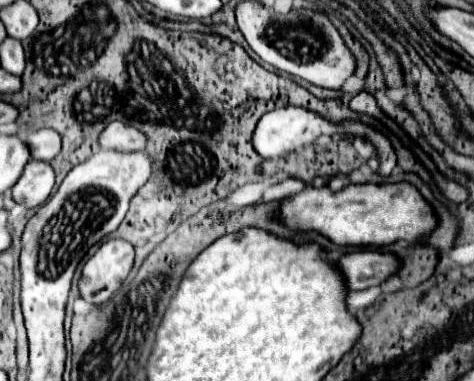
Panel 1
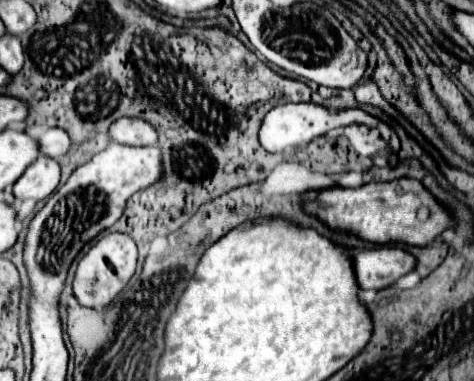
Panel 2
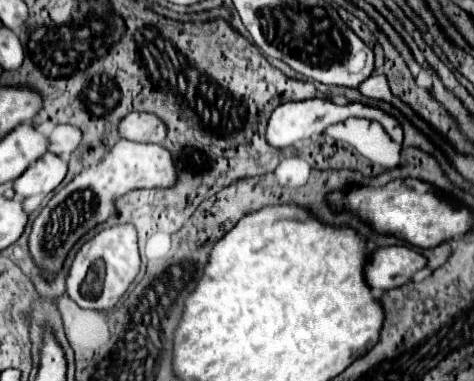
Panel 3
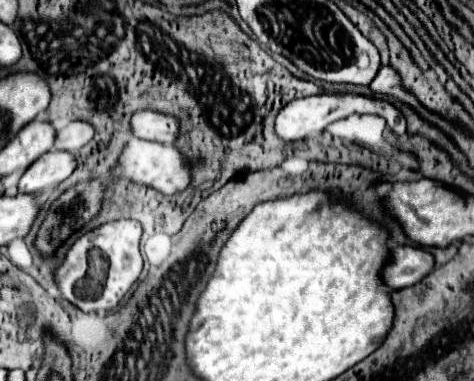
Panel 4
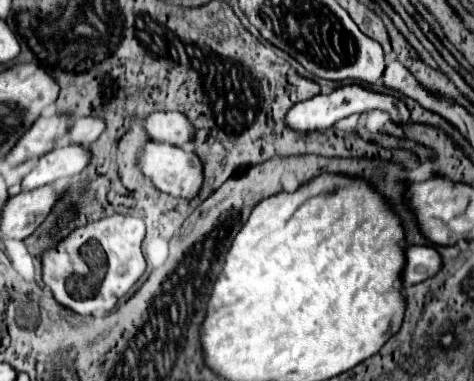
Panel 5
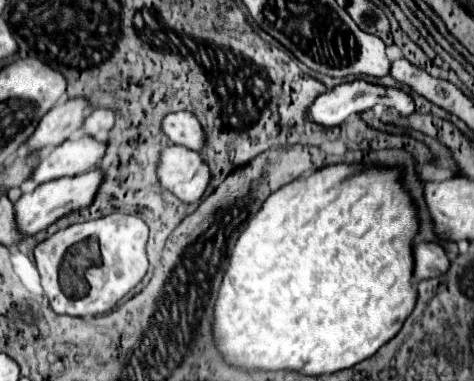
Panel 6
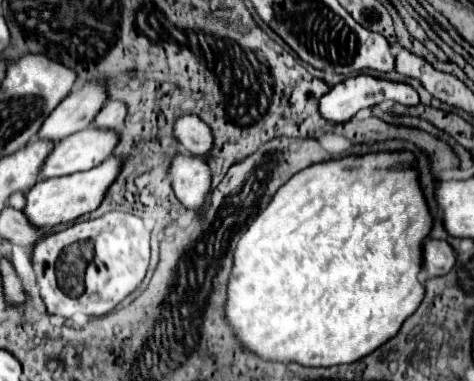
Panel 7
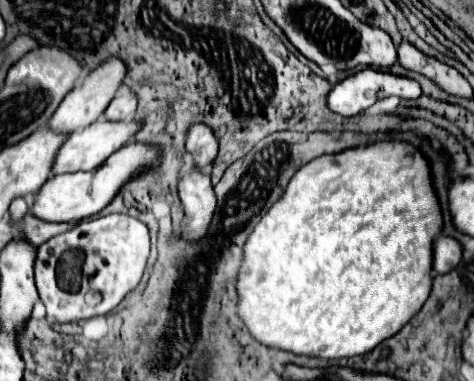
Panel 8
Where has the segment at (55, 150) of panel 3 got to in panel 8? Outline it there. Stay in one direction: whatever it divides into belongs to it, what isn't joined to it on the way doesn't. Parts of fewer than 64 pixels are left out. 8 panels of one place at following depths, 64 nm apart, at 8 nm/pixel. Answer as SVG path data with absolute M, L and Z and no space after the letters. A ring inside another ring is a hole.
M120 88L118 94L108 104L108 108L104 110L102 118L110 122L122 122L122 120L128 122L134 118L134 110L136 110L136 96L128 92L128 88Z

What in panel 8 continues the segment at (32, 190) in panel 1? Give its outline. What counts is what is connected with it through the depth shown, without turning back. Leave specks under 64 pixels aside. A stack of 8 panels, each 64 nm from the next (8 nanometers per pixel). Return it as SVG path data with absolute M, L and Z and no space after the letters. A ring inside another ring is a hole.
M100 118L100 120L96 120L96 124L90 124L88 128L82 128L80 132L72 132L54 158L52 174L66 174L66 172L98 168L110 154L114 154L128 140L132 140L132 136L138 128L140 128L140 124L136 124L136 122L108 122L108 120Z

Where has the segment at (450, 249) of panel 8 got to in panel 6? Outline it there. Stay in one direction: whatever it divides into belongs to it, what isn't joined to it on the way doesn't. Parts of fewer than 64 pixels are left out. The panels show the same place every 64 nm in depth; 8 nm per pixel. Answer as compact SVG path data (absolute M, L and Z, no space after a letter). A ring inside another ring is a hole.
M424 242L414 246L414 280L436 278L448 270L448 258L440 244Z

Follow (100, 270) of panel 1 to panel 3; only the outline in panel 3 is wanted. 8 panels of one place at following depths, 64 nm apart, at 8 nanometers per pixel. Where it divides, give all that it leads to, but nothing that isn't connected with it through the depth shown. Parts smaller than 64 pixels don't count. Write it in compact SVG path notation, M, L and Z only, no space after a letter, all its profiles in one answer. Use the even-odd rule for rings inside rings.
M120 224L120 226L112 226L104 232L100 232L98 236L94 236L90 242L86 242L80 252L76 254L74 262L72 262L72 268L70 268L70 274L66 278L66 290L68 290L68 296L82 308L92 308L92 310L108 310L112 308L120 296L126 292L126 288L130 286L130 282L136 278L140 270L140 254L138 254L138 244L136 244L136 230L132 224ZM96 260L102 260L104 266L106 266L106 272L104 272L104 282L100 286L100 292L96 296L86 296L82 294L82 284L92 268L92 264Z

